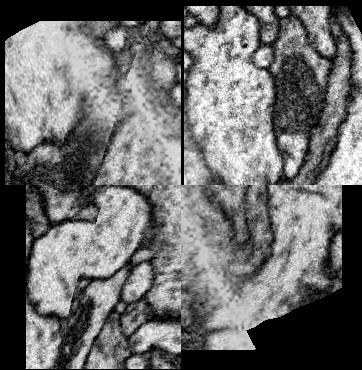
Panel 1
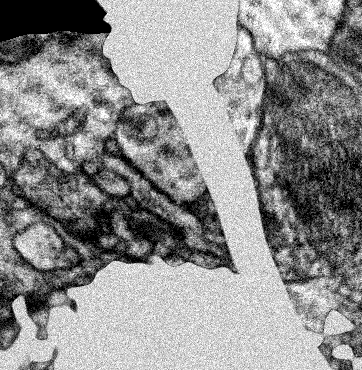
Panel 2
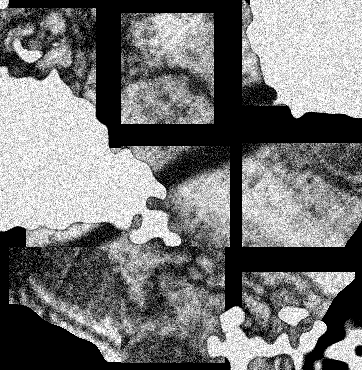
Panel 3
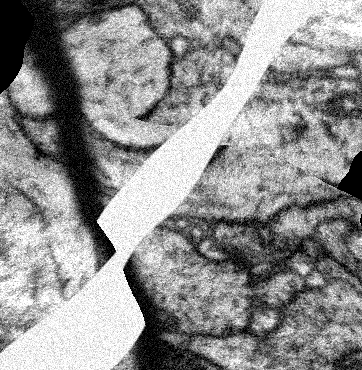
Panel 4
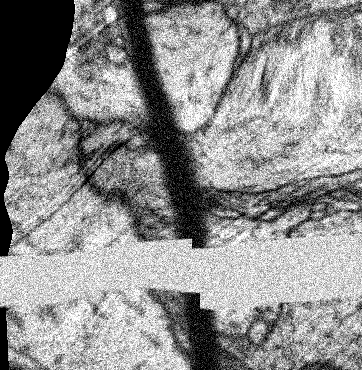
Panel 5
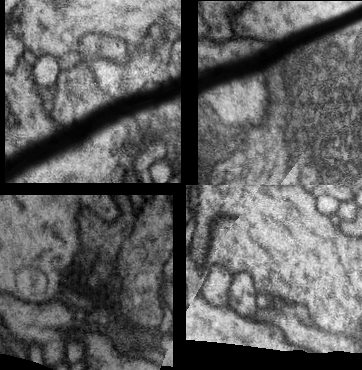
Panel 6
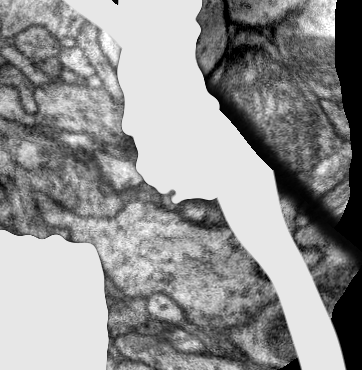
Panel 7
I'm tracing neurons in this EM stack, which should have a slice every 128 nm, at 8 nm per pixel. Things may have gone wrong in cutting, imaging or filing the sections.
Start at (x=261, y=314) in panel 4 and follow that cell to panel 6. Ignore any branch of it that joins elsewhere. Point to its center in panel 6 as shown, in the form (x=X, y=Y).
(x=242, y=300)

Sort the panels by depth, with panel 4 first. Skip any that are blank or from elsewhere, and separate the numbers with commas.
4, 5, 3, 1, 7, 2, 6

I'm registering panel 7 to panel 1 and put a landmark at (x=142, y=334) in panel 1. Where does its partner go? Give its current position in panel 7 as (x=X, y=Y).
(x=19, y=40)

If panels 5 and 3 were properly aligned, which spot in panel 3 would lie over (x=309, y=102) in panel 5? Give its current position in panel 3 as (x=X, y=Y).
(x=285, y=174)

